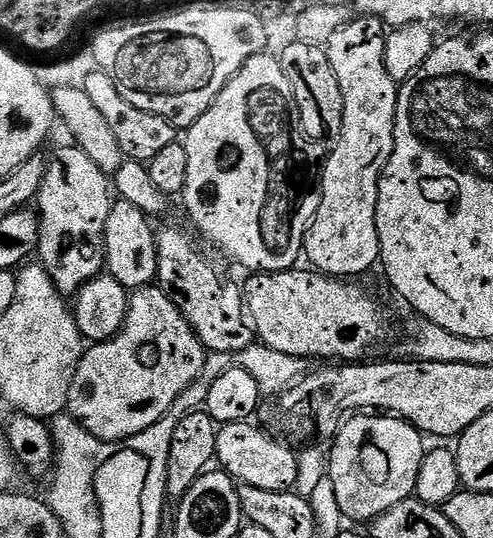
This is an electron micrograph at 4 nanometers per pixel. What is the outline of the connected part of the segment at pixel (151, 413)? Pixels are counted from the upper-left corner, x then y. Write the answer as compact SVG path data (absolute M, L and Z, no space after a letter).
M159 285L143 286L141 290L131 291L126 320L118 333L110 340L97 342L85 349L70 384L67 413L72 414L80 430L90 432L104 442L121 442L138 436L146 432L146 428L158 424L176 398L200 377L205 357L204 346L170 296L166 296Z

